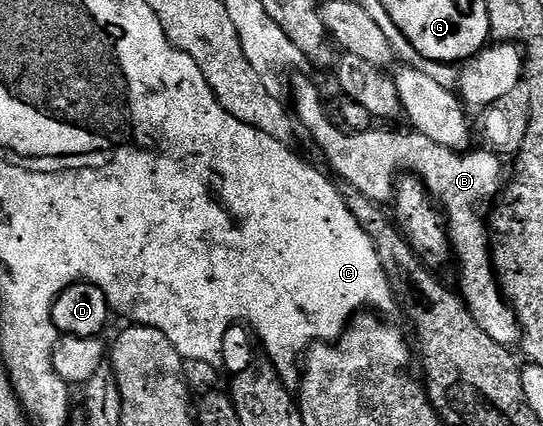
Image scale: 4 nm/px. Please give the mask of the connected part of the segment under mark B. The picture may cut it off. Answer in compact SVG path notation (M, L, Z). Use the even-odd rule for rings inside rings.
M296 74L292 80L292 104L295 119L312 135L314 143L320 147L322 155L328 159L328 164L341 176L347 187L354 190L362 190L366 198L375 200L377 204L384 206L393 199L394 189L402 174L411 174L420 177L420 180L428 188L428 193L433 200L440 205L447 221L450 239L452 241L452 251L455 263L460 263L460 288L458 295L464 300L464 305L470 310L474 322L494 338L494 342L505 346L512 346L521 339L522 329L516 320L515 311L504 299L499 284L496 282L496 269L492 266L492 249L490 247L490 232L486 227L486 220L480 217L480 204L484 204L488 199L499 197L506 184L504 176L504 164L499 155L492 150L469 150L467 152L455 152L446 146L438 146L438 142L430 142L426 134L415 130L404 132L376 132L369 130L363 134L349 134L335 119L328 117L328 108L324 105L324 100L320 97L320 88L308 77L308 74Z

